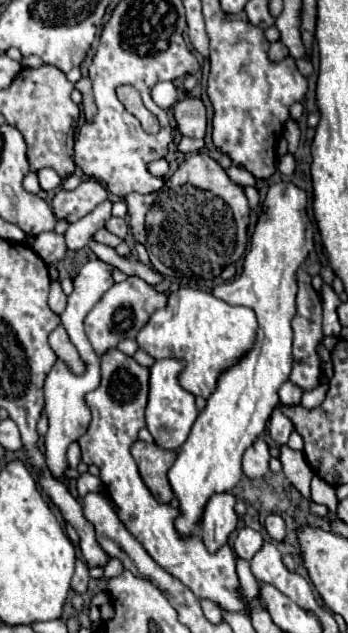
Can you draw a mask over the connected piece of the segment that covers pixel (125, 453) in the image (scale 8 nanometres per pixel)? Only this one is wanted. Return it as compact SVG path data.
M110 349L110 353L102 357L102 383L86 397L92 409L92 423L86 435L78 439L82 461L100 469L100 479L118 509L120 521L144 545L158 565L178 577L198 599L210 599L226 611L244 613L246 607L238 595L240 581L236 575L236 555L232 547L226 543L212 555L206 549L200 531L190 537L182 537L174 527L180 511L170 505L162 505L152 497L138 473L136 461L130 455L130 447L138 439L138 431L146 425L144 409L148 401L148 377L150 373L146 367L138 365L132 357L126 357L118 349Z

